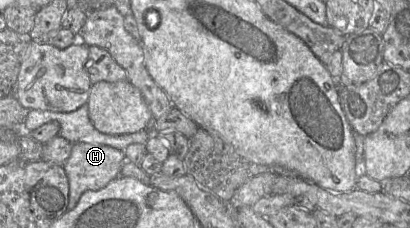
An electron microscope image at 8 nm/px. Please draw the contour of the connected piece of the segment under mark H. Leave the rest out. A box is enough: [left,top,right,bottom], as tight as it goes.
[23,103,150,211]

